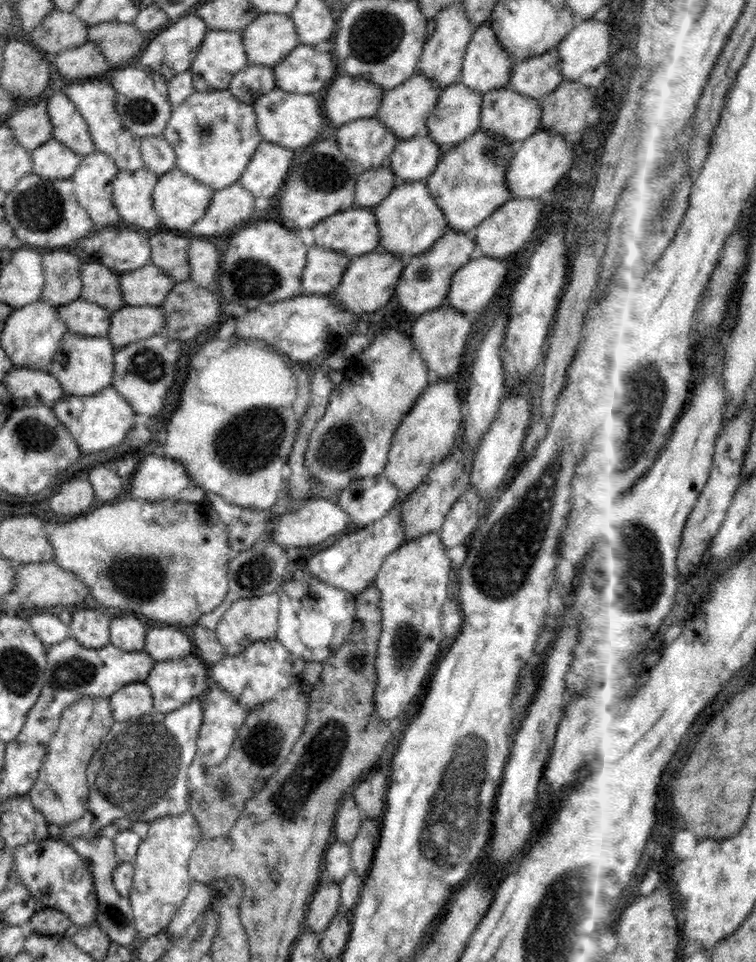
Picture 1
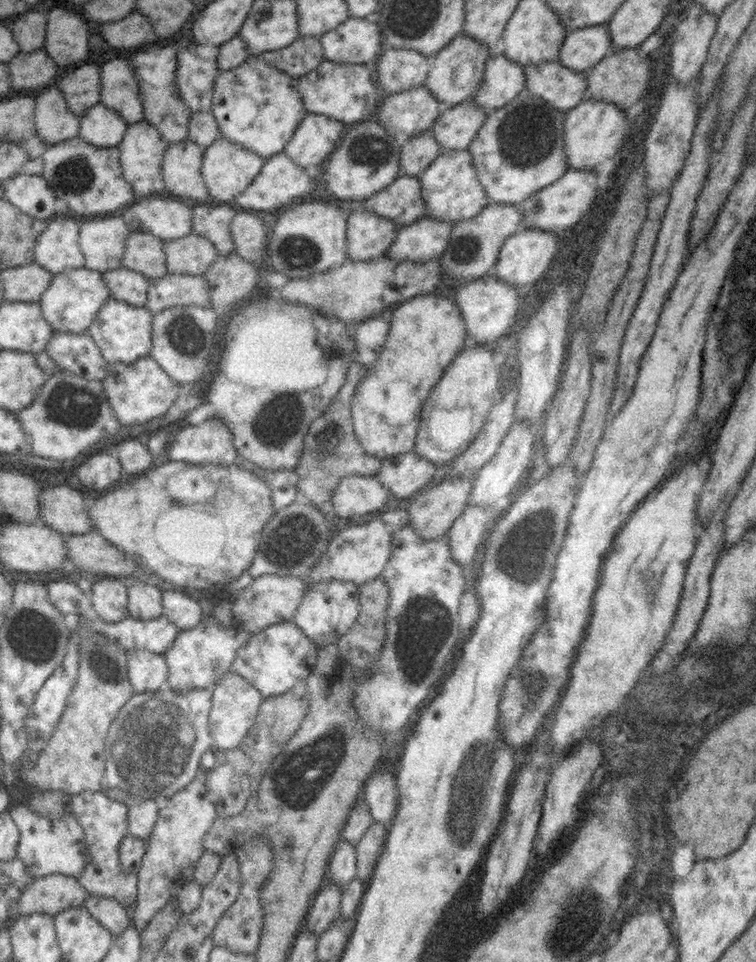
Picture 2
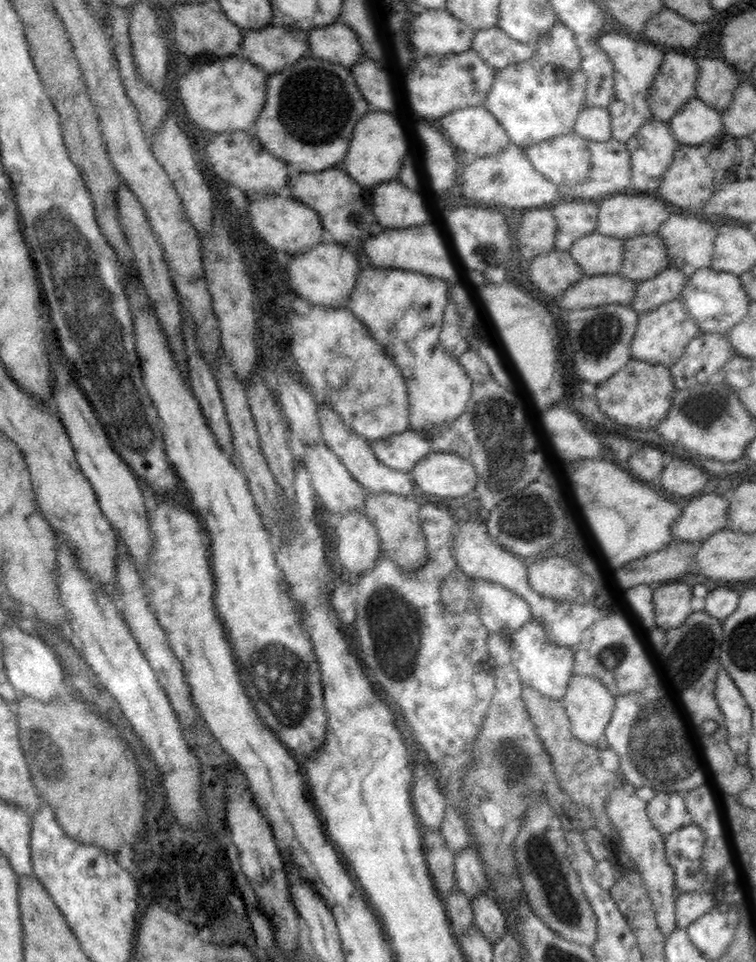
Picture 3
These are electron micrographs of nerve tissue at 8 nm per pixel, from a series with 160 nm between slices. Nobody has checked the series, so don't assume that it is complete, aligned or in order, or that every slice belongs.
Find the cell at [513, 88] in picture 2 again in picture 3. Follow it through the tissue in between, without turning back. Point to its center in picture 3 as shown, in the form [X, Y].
[336, 44]

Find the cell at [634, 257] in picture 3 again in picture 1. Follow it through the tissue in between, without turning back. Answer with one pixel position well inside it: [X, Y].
[101, 285]

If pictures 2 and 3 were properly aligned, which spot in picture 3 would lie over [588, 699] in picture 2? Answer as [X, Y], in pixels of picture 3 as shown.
[213, 678]

